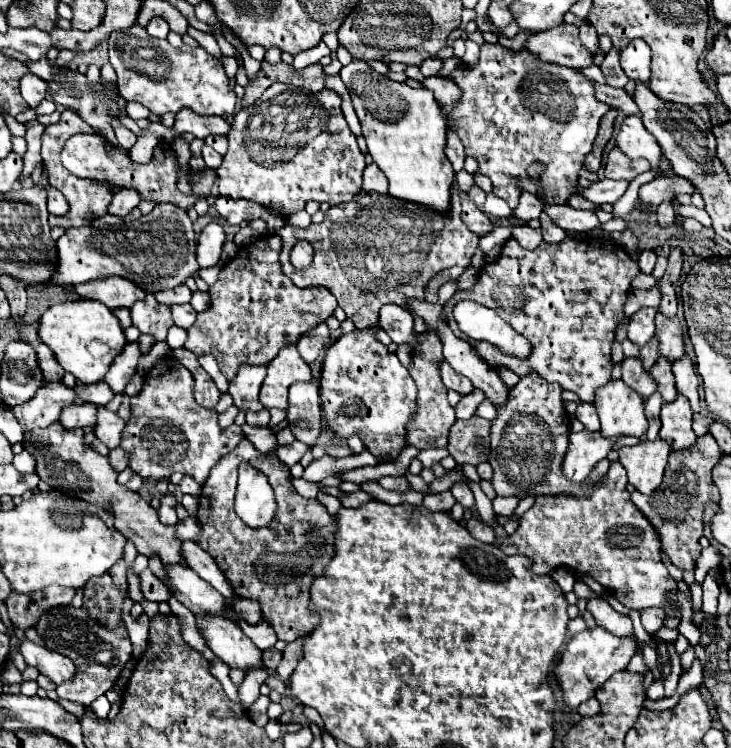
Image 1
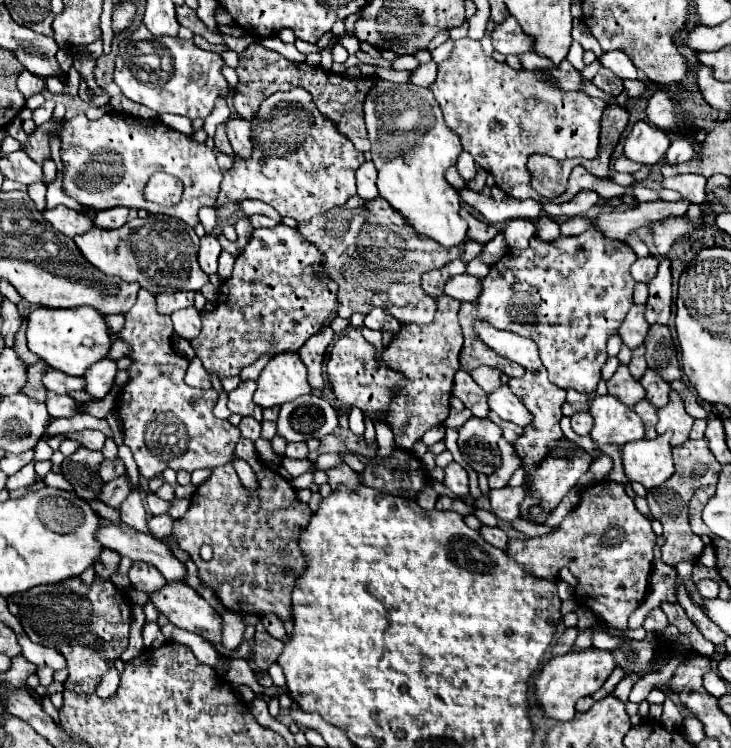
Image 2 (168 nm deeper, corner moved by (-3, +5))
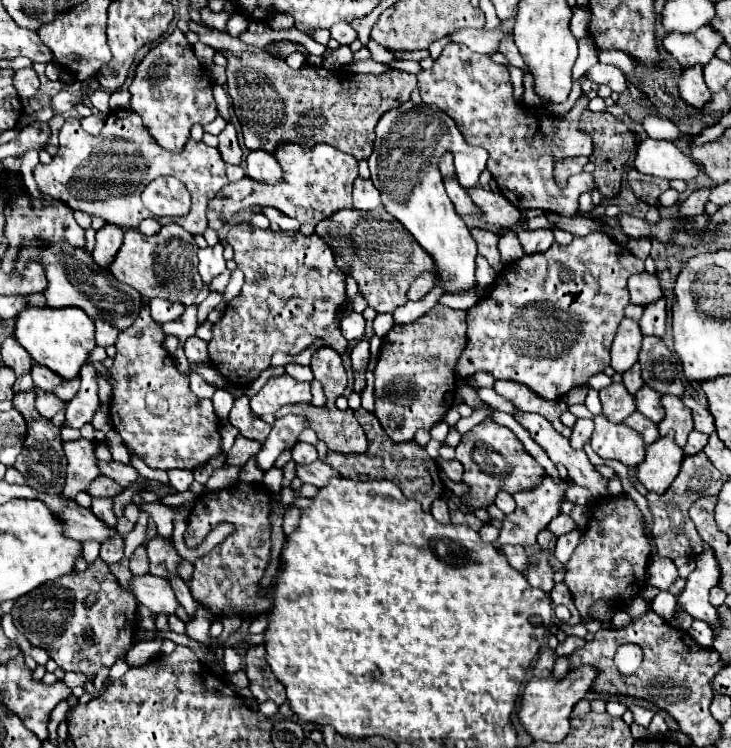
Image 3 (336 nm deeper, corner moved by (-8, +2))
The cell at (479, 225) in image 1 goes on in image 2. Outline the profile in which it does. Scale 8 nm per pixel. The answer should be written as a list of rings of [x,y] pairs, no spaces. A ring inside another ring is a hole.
[[[461,210],[461,216],[467,220],[467,224],[469,224],[469,240],[475,240],[475,242],[479,242],[479,244],[487,244],[489,240],[493,240],[495,236],[497,236],[497,228],[493,226],[493,224],[487,224],[487,222],[481,222],[481,220],[477,220],[477,218],[473,218],[469,212],[465,212],[465,210]]]

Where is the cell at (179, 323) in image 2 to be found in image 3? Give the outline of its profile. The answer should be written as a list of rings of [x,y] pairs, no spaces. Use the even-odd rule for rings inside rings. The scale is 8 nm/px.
[[[192,335],[192,337],[188,337],[186,339],[186,343],[184,343],[184,353],[186,353],[186,357],[188,357],[188,361],[190,363],[210,363],[208,361],[208,351],[206,351],[206,341],[202,341],[200,337],[196,337],[196,335]]]

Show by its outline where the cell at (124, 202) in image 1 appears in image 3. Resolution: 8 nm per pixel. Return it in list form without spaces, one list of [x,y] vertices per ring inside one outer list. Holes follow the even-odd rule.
[[[106,223],[102,229],[96,231],[96,247],[92,251],[92,257],[100,267],[108,267],[108,263],[114,259],[116,251],[122,245],[122,235],[124,231],[114,223]]]

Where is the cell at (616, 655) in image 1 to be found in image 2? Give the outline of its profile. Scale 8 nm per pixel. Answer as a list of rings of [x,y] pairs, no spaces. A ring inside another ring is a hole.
[[[587,648],[583,652],[569,652],[565,656],[551,658],[535,678],[537,706],[545,712],[547,718],[569,722],[575,716],[575,702],[583,696],[597,692],[613,670],[615,670],[615,660],[611,652],[597,648]]]

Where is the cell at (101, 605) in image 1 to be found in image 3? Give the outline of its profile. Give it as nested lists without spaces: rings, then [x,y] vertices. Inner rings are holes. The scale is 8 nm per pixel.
[[[118,535],[110,541],[106,541],[100,549],[100,559],[106,563],[106,565],[114,565],[114,563],[120,563],[120,559],[124,557],[124,539]]]

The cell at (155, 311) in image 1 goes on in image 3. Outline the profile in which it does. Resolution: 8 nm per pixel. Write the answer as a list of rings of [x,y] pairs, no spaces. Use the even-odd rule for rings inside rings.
[[[148,305],[142,307],[138,313],[138,319],[124,329],[118,335],[116,341],[116,357],[114,365],[110,367],[112,373],[112,407],[110,407],[110,419],[114,429],[120,433],[122,441],[128,445],[130,453],[140,457],[148,467],[152,469],[198,469],[206,465],[212,457],[222,453],[222,437],[218,431],[220,419],[214,417],[214,407],[210,399],[200,399],[198,395],[192,395],[188,375],[180,373],[174,365],[174,359],[164,349],[166,333],[162,331],[162,325],[156,323],[148,311]]]

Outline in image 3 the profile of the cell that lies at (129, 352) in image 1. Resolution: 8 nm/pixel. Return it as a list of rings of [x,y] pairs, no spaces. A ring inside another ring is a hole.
[[[86,363],[80,371],[80,391],[78,395],[66,405],[66,423],[68,427],[76,427],[80,429],[82,425],[90,423],[94,413],[100,407],[100,399],[98,399],[98,373],[94,369],[92,363]]]

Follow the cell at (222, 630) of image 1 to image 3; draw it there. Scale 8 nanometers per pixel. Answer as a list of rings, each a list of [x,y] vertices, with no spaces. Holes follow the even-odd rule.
[[[154,575],[132,577],[130,591],[138,599],[138,603],[148,607],[156,615],[160,615],[160,613],[174,615],[176,609],[180,607],[178,599],[174,595],[174,589],[162,577],[154,577]]]

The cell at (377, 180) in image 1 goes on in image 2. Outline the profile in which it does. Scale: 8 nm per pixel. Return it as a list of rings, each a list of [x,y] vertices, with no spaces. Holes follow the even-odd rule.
[[[363,162],[357,168],[355,180],[357,180],[357,196],[361,196],[363,200],[375,200],[379,196],[375,188],[375,166],[371,162]]]

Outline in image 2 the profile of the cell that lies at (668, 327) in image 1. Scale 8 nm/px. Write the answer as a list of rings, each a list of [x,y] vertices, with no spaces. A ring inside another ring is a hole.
[[[653,324],[649,334],[645,336],[645,360],[651,370],[657,370],[665,382],[673,382],[681,378],[681,370],[677,364],[677,350],[667,326]]]

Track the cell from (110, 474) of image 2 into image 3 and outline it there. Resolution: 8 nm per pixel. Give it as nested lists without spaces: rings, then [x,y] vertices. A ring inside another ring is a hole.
[[[100,475],[100,479],[94,479],[92,481],[92,485],[88,487],[88,493],[92,495],[92,497],[116,497],[116,495],[120,495],[124,489],[114,481],[114,479],[110,479],[110,477],[106,477],[106,475]]]

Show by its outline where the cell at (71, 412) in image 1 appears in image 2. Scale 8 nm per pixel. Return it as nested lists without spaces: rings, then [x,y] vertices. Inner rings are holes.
[[[47,392],[45,406],[47,406],[49,416],[53,416],[53,418],[69,418],[69,416],[75,414],[77,402],[73,398],[69,398],[69,396],[61,396],[61,394],[55,394],[55,392]]]

